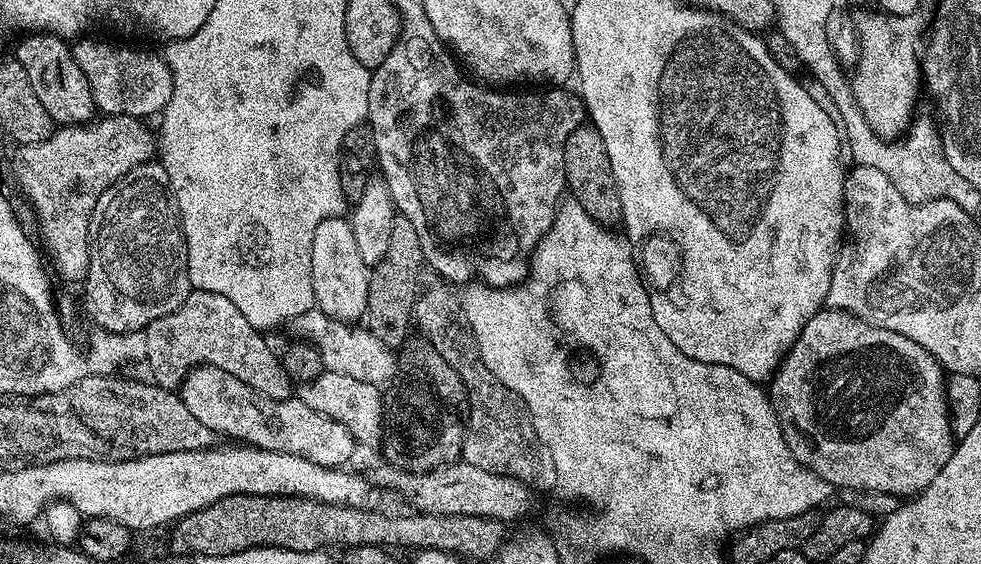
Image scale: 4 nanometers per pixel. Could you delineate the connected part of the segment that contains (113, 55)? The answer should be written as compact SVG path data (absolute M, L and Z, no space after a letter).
M88 38L77 39L70 49L73 59L86 76L96 107L101 113L149 118L163 112L172 93L172 75L163 55L156 53L155 56L144 48L127 48L124 44L84 39Z

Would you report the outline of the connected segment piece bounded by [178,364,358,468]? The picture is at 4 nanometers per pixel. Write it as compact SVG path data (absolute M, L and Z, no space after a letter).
M209 364L193 368L180 383L178 395L186 410L190 410L202 426L215 432L217 437L229 436L232 439L229 441L244 446L294 454L327 468L347 465L352 451L358 448L350 430L334 422L334 418L310 410L310 406L298 398L267 400L265 396L250 390L250 386L238 382L238 378Z

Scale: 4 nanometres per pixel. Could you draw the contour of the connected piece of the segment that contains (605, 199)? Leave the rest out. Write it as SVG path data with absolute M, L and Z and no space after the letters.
M581 126L578 130L571 132L566 138L566 146L564 147L564 178L571 199L578 201L582 206L582 210L586 210L586 214L590 214L590 218L594 218L599 224L605 226L616 226L621 223L622 202L620 201L618 182L614 178L614 170L610 166L610 154L606 154L606 146L595 128Z

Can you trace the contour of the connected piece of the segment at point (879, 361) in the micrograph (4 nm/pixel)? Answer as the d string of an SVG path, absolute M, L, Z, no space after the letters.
M825 307L818 314L814 314L814 318L810 318L810 322L806 322L806 326L802 326L802 330L798 334L798 338L784 354L784 359L780 362L780 367L776 369L770 381L770 399L772 409L776 411L776 417L780 423L780 429L784 435L784 441L790 446L790 450L794 454L794 458L799 464L805 464L811 472L821 476L828 484L835 486L837 489L853 488L854 490L878 490L882 494L894 494L901 498L911 498L917 496L923 488L930 486L930 482L934 482L934 478L938 478L938 470L942 470L942 466L946 466L946 462L950 458L954 447L954 437L952 434L952 423L948 417L948 393L946 391L946 373L940 367L939 362L931 356L926 350L922 350L922 346L918 346L916 342L910 342L910 338L906 338L902 334L894 334L892 330L879 328L873 324L868 324L865 320L859 320L857 316L850 312L839 312L837 308Z

